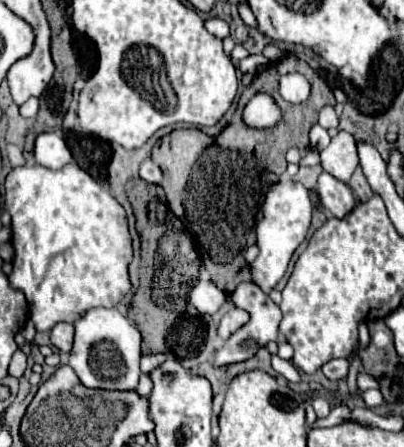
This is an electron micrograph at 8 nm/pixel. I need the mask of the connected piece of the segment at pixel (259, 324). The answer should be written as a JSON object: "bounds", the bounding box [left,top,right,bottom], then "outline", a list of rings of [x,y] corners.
{"bounds":[213,283,281,367],"outline":[[[241,283],[235,293],[231,293],[231,299],[237,307],[245,309],[251,313],[251,319],[247,325],[243,325],[241,329],[237,329],[221,349],[217,349],[213,365],[215,367],[225,367],[225,365],[233,365],[233,363],[241,363],[251,359],[261,347],[265,347],[269,341],[277,341],[279,335],[279,323],[281,323],[281,309],[269,299],[267,293],[263,293],[255,283]]]}

